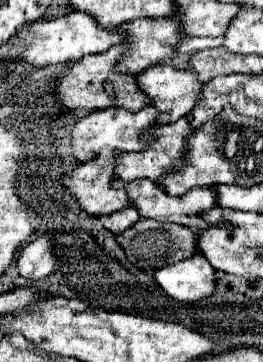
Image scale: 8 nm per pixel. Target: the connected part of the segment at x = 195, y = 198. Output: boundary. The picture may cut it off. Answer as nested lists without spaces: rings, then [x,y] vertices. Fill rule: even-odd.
[[[135,179],[135,181],[113,181],[113,187],[117,189],[125,189],[129,199],[131,199],[131,205],[139,209],[139,213],[143,217],[151,217],[155,221],[171,221],[171,223],[179,223],[179,225],[185,225],[197,233],[205,231],[209,227],[209,223],[203,219],[203,213],[207,213],[209,209],[217,207],[217,193],[209,187],[203,187],[203,189],[191,189],[187,191],[183,197],[171,197],[169,193],[165,193],[165,189],[155,183],[155,181],[149,181],[149,179]]]

